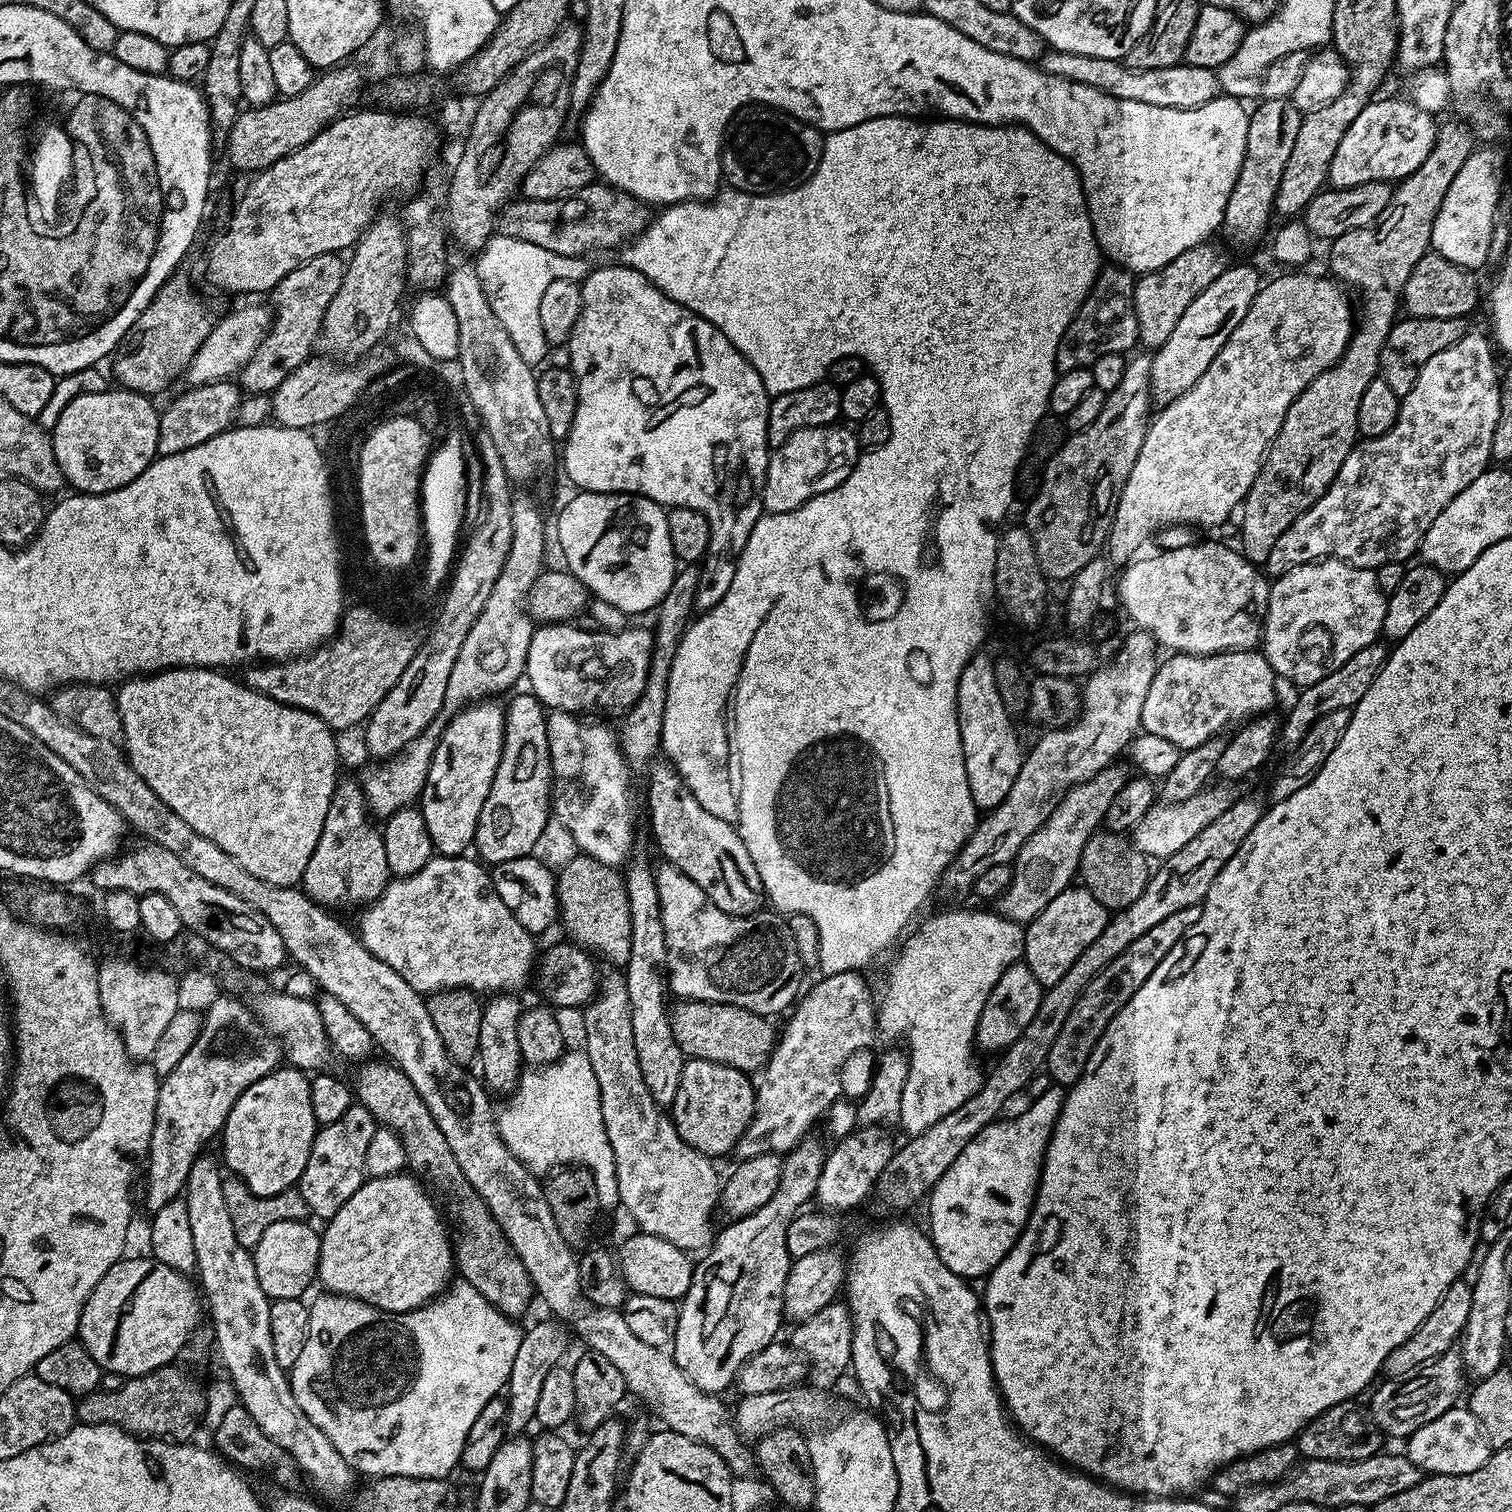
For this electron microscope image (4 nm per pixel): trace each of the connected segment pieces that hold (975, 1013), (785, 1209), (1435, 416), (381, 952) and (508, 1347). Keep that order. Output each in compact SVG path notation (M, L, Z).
M956 906L953 912L940 912L937 916L932 916L920 928L917 936L912 936L904 944L904 949L900 952L900 957L892 964L892 969L888 972L888 981L884 984L884 997L878 1000L878 1028L881 1033L884 1032L888 1036L905 1036L909 1040L907 1048L909 1062L909 1077L906 1078L905 1090L902 1091L902 1104L899 1127L904 1127L908 1131L909 1137L922 1134L922 1130L930 1130L930 1126L934 1126L934 1122L938 1122L938 1118L946 1118L946 1114L950 1114L954 1110L958 1110L958 1106L962 1106L962 1102L966 1102L970 1098L974 1098L974 1094L984 1085L986 1079L985 1073L980 1073L980 1068L976 1064L972 1064L972 1048L976 1044L976 1027L978 1026L978 1018L982 1014L982 1006L986 1006L986 998L990 998L990 990L994 990L994 986L998 982L998 978L1002 978L1002 974L1011 964L1017 963L1024 954L1024 928L1016 924L1012 920L1008 920L1001 916L999 911L992 912L975 912L972 908L964 908L968 906Z
M805 1138L783 1157L784 1166L782 1170L782 1178L778 1184L778 1190L774 1190L774 1198L770 1198L770 1202L766 1202L766 1206L762 1206L758 1211L751 1212L748 1216L742 1216L738 1220L731 1221L727 1226L729 1228L719 1229L718 1235L715 1237L714 1243L703 1253L704 1256L693 1267L692 1281L690 1282L690 1290L686 1290L683 1300L679 1301L678 1307L680 1317L678 1318L678 1330L676 1336L672 1339L670 1351L672 1357L676 1360L676 1365L684 1371L686 1378L694 1386L698 1386L698 1390L710 1392L713 1394L724 1394L727 1388L731 1389L736 1383L736 1375L738 1370L751 1358L754 1354L758 1354L758 1350L762 1350L766 1346L770 1346L777 1339L776 1336L780 1332L780 1320L782 1321L782 1313L784 1310L784 1287L786 1286L786 1278L788 1271L792 1265L793 1258L787 1250L787 1231L790 1224L796 1216L801 1214L803 1206L807 1200L811 1201L816 1194L818 1186L818 1178L822 1174L822 1166L824 1165L824 1157L826 1148L823 1148L818 1141L813 1138Z
M1469 330L1464 333L1461 340L1454 342L1454 346L1446 346L1446 350L1434 354L1434 358L1430 358L1430 362L1426 362L1426 366L1422 366L1422 370L1418 374L1418 382L1414 382L1410 394L1406 394L1401 399L1398 418L1394 422L1394 426L1390 426L1390 430L1386 430L1386 434L1381 436L1369 436L1361 439L1356 447L1350 450L1350 454L1346 454L1346 462L1342 462L1342 470L1338 470L1338 474L1332 485L1326 490L1326 494L1322 494L1322 498L1318 498L1318 502L1314 502L1314 506L1310 506L1310 510L1302 513L1290 526L1290 530L1286 530L1286 534L1282 534L1282 538L1278 538L1278 542L1274 542L1274 550L1270 550L1270 558L1266 565L1266 572L1269 577L1282 576L1291 568L1297 568L1299 564L1310 564L1329 558L1344 560L1348 564L1353 564L1359 568L1375 570L1382 567L1386 562L1394 562L1395 560L1408 562L1417 555L1420 542L1423 540L1426 530L1430 530L1434 518L1438 518L1438 514L1442 514L1445 506L1455 496L1462 494L1462 490L1466 490L1466 486L1470 486L1470 482L1474 482L1474 478L1481 476L1493 459L1492 443L1494 442L1494 432L1498 426L1500 416L1501 373L1498 370L1496 372L1496 360L1492 357L1494 348L1489 337L1485 336L1480 332L1475 332L1475 330Z
M468 854L461 856L433 855L432 860L426 862L426 866L422 866L422 870L418 870L418 874L389 879L383 894L371 906L365 907L359 913L359 915L361 914L360 928L358 927L360 943L366 946L366 950L375 952L379 960L386 962L386 966L390 966L390 970L398 970L398 974L402 974L402 978L406 978L406 982L410 982L410 986L421 994L443 992L454 988L466 988L477 994L516 994L520 992L519 988L531 978L532 972L534 976L534 969L538 964L538 948L536 952L536 944L532 941L535 940L533 933L527 932L522 926L522 922L518 922L518 918L514 918L514 914L510 914L506 902L502 902L498 890L494 890L489 869L479 859L471 860L469 856Z
M463 1282L456 1283L435 1300L409 1312L387 1312L352 1296L335 1294L323 1294L324 1296L318 1297L316 1301L311 1301L308 1310L310 1334L306 1334L306 1347L302 1349L298 1362L294 1362L290 1370L294 1398L298 1398L298 1406L302 1406L306 1418L310 1418L310 1422L314 1422L314 1426L318 1426L318 1430L322 1430L322 1434L326 1434L326 1438L334 1442L338 1454L342 1454L342 1458L346 1458L346 1462L352 1465L357 1473L365 1472L368 1478L409 1476L419 1480L443 1480L451 1477L451 1472L460 1464L460 1455L466 1446L470 1426L474 1426L474 1418L482 1414L482 1406L486 1406L486 1402L497 1399L505 1391L510 1370L514 1366L514 1358L518 1355L522 1328L516 1325L519 1323L513 1317L503 1316L493 1304L486 1302L486 1298L482 1298L482 1294L474 1290L474 1286Z

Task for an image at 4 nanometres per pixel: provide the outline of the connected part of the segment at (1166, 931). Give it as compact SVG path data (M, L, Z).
M1198 904L1186 906L1186 910L1177 910L1174 914L1170 914L1170 918L1158 922L1158 926L1154 926L1151 930L1146 930L1142 938L1130 942L1130 946L1126 946L1126 950L1122 950L1122 954L1111 960L1089 982L1086 990L1082 990L1078 1002L1074 1002L1074 1010L1070 1010L1070 1018L1062 1022L1062 1030L1054 1041L1054 1046L1050 1046L1046 1072L1057 1085L1071 1086L1078 1082L1078 1078L1082 1078L1082 1070L1090 1054L1094 1054L1094 1046L1098 1046L1106 1026L1110 1026L1118 1010L1122 1010L1122 1006L1126 1006L1126 1002L1130 1002L1130 998L1138 994L1138 986L1142 986L1142 982L1146 982L1146 978L1154 974L1158 962L1162 962L1162 958L1166 958L1166 954L1170 954L1170 950L1178 946L1180 939L1187 934L1190 926L1194 926L1194 922L1198 922L1199 917Z

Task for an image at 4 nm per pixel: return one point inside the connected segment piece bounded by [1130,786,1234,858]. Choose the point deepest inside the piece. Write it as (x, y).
(1166, 827)

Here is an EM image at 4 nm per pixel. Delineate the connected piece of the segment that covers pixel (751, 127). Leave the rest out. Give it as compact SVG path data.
M767 106L741 108L724 133L724 150L720 154L722 176L737 192L768 196L804 184L818 170L825 133L812 124Z

